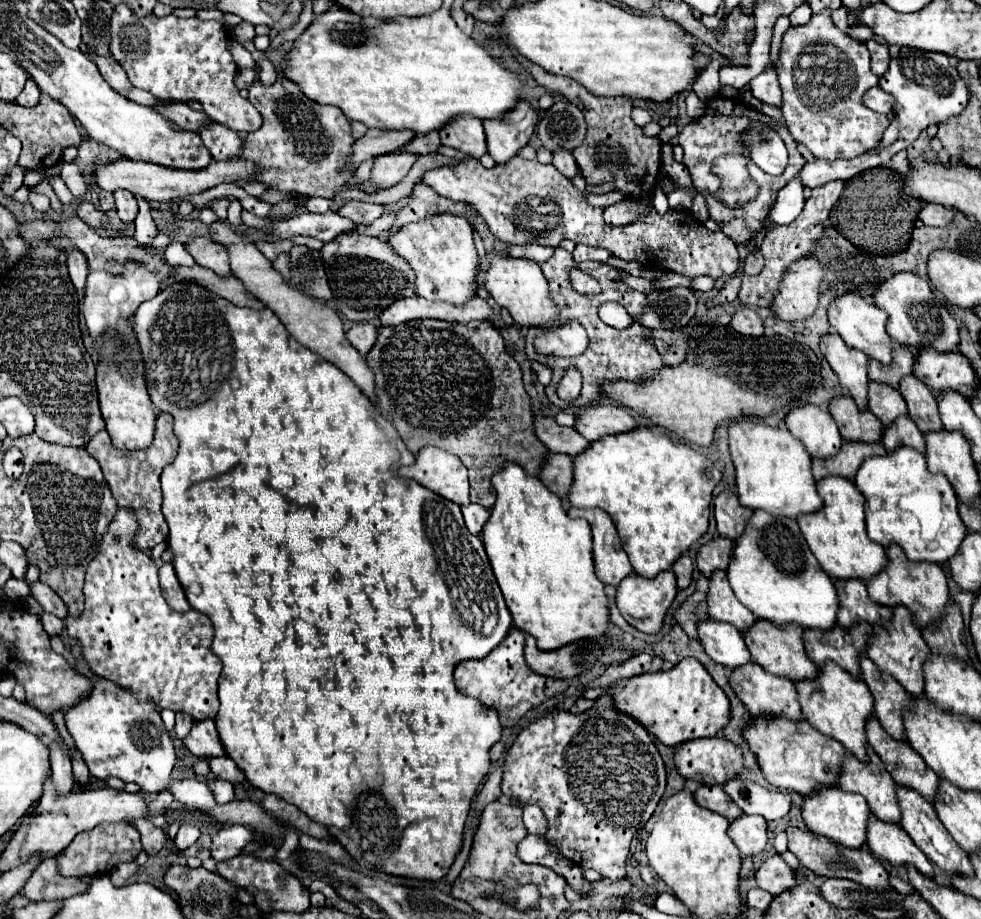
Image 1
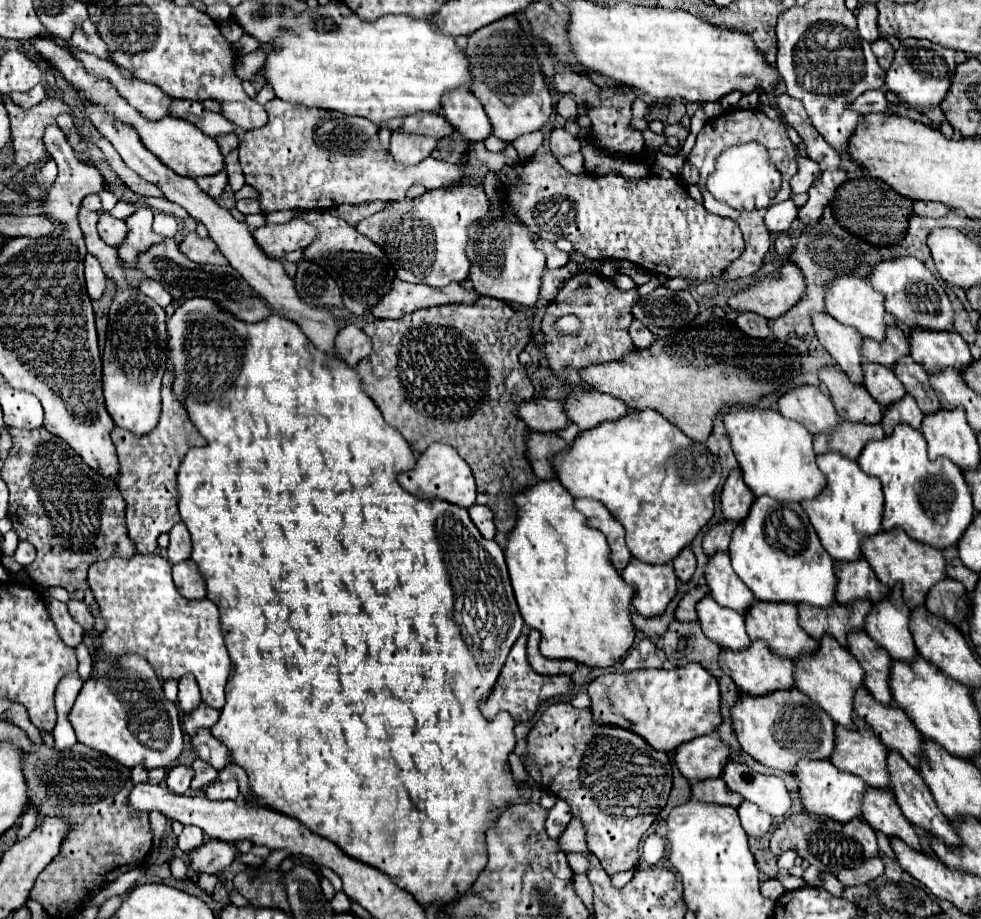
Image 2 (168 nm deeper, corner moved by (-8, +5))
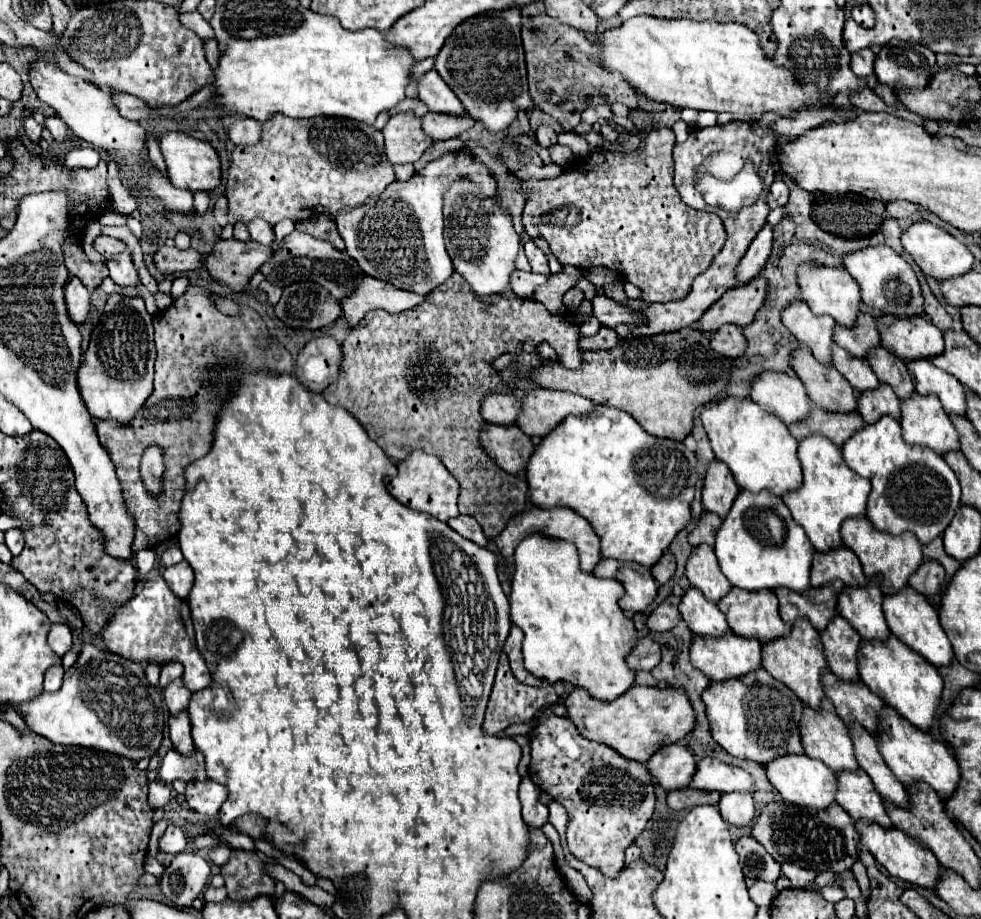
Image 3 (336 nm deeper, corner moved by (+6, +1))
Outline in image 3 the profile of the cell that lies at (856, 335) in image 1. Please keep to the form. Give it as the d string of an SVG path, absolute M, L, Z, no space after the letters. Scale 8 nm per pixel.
M800 263L796 277L802 289L802 299L816 315L832 315L836 323L846 327L852 327L856 323L860 311L860 287L846 269L838 267L830 269L830 267L818 267L816 263Z

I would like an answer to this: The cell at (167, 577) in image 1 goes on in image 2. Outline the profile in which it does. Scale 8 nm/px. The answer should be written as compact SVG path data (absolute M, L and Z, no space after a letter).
M192 559L172 565L172 577L174 577L174 585L182 597L186 597L190 601L200 601L206 597L204 581L200 579L200 573Z

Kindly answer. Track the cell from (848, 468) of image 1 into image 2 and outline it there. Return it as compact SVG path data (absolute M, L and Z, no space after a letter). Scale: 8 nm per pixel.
M842 421L832 435L814 437L814 453L824 455L836 451L852 461L856 461L868 441L884 439L884 431L880 425L862 425Z

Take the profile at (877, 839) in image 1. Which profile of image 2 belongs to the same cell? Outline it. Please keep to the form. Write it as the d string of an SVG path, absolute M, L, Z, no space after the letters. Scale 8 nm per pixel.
M868 787L864 793L862 817L874 831L884 833L886 837L898 837L912 849L922 851L916 829L912 827L912 823L908 823L908 819L904 819L890 791L878 791Z

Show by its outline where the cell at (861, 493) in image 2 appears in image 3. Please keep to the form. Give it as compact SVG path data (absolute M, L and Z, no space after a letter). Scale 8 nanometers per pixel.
M808 435L798 443L798 457L804 471L804 483L800 489L782 495L782 501L790 509L796 523L800 523L812 541L816 551L830 551L842 545L840 525L848 517L862 517L866 513L866 499L870 493L870 481L858 477L842 459L840 449L822 435Z

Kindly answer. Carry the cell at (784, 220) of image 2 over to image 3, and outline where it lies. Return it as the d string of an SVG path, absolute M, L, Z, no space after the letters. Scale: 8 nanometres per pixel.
M764 225L764 229L756 235L752 245L748 247L742 263L738 263L738 281L746 285L750 279L758 277L772 253L772 227Z

